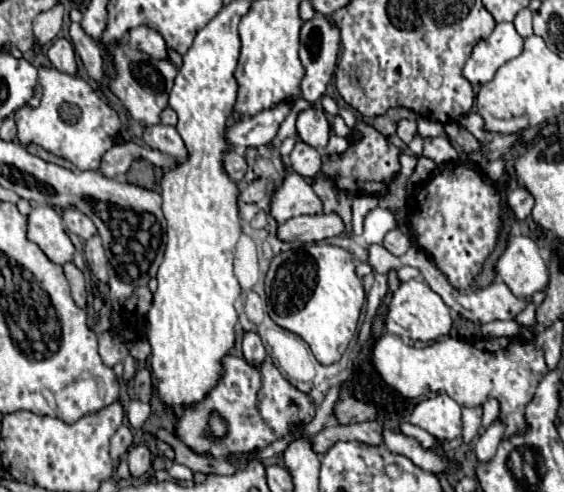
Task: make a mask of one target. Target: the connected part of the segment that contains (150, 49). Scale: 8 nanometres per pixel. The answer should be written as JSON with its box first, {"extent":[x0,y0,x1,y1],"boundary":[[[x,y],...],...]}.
{"extent":[127,27,169,59],"boundary":[[[149,27],[131,29],[129,35],[127,35],[127,43],[129,43],[131,49],[149,53],[149,55],[155,57],[155,59],[169,59],[169,55],[167,55],[167,45],[165,45],[163,37],[161,37],[157,31],[149,29]]]}

